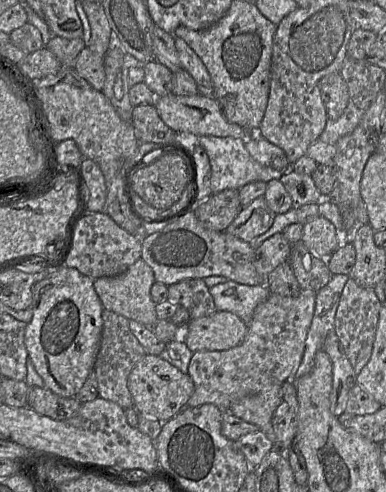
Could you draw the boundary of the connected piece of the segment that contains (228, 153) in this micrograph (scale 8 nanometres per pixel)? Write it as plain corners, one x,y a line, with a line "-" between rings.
201,136
190,140
191,143
201,146
209,159
210,164
210,186
212,193
219,193
227,189
238,190
241,187
255,181
269,182
279,180
285,171
263,166
255,161
245,146
245,140
234,137

